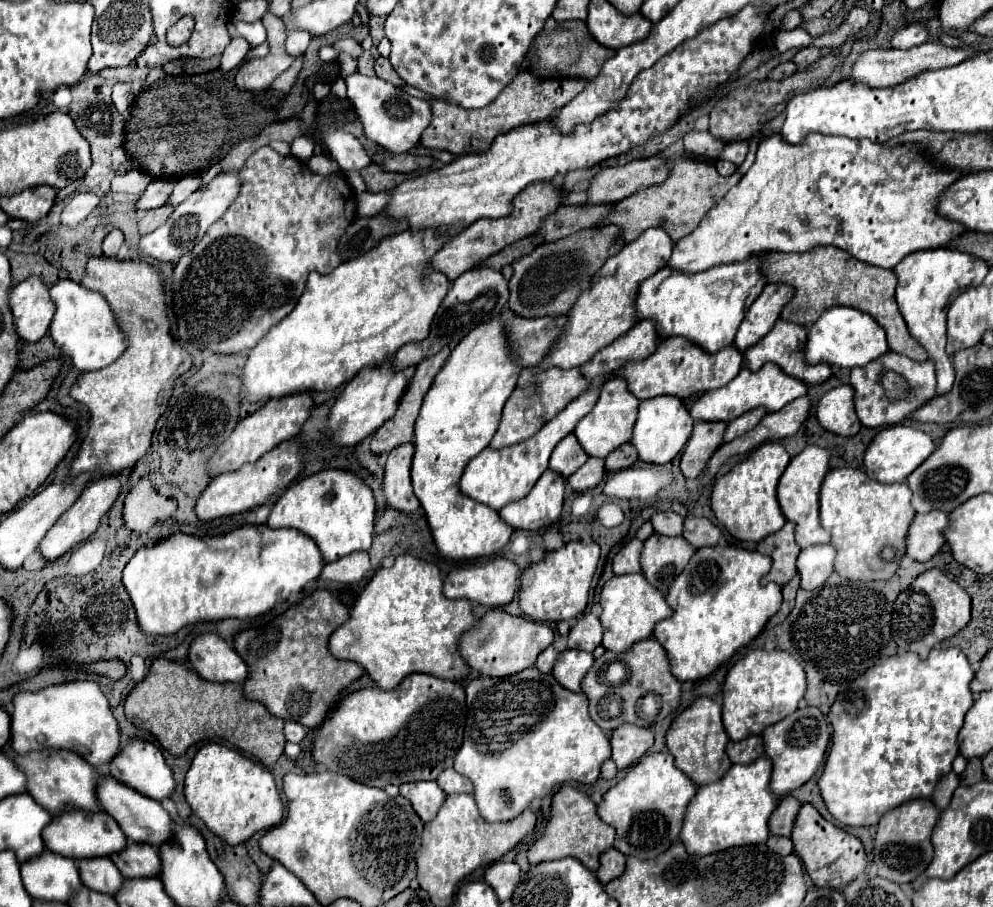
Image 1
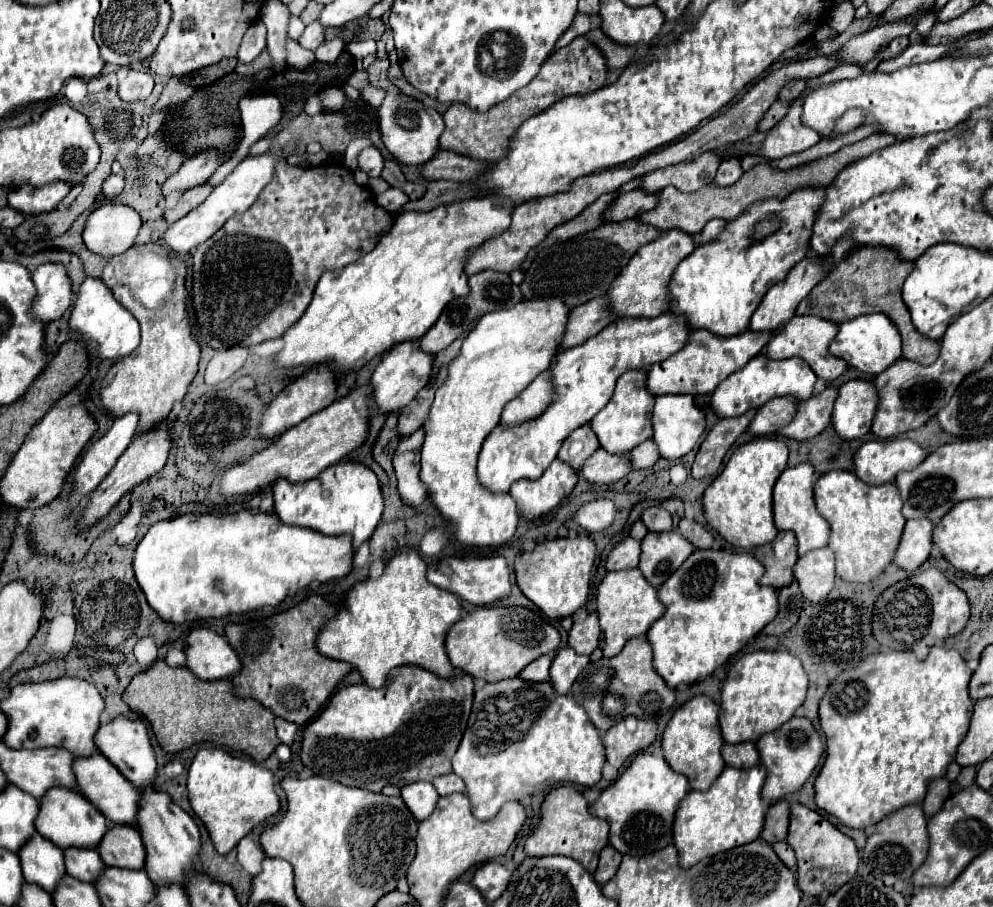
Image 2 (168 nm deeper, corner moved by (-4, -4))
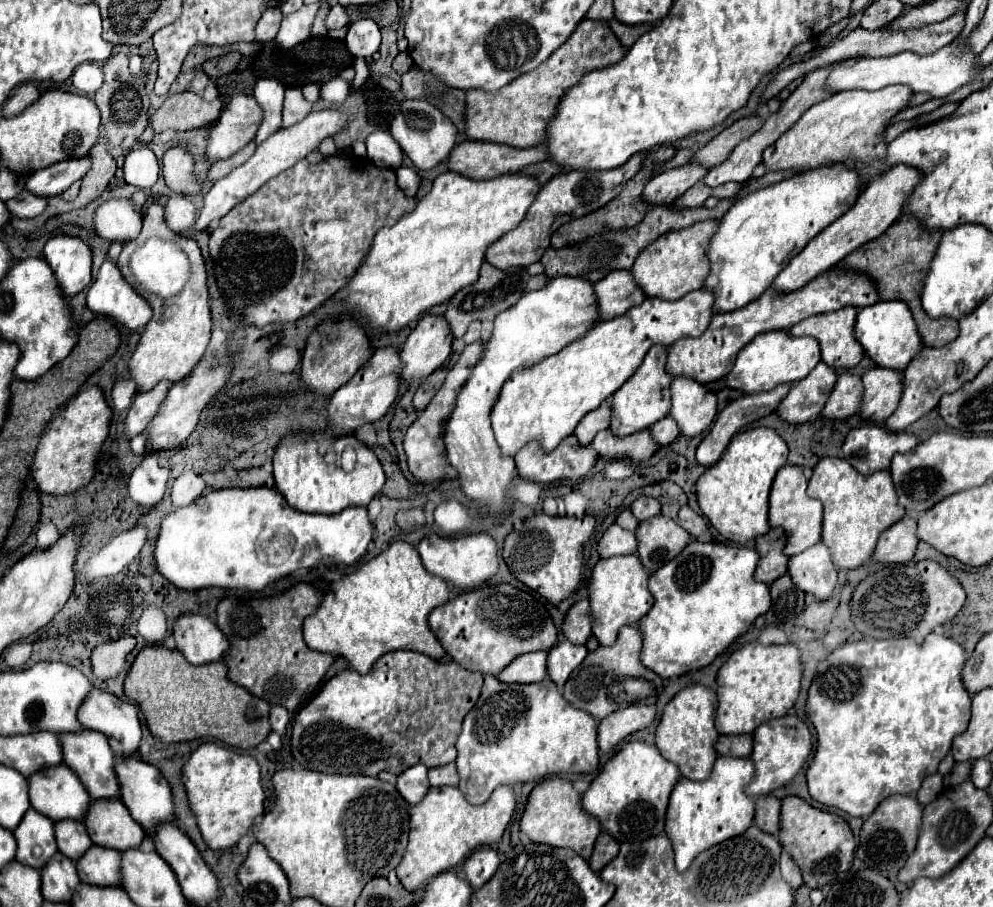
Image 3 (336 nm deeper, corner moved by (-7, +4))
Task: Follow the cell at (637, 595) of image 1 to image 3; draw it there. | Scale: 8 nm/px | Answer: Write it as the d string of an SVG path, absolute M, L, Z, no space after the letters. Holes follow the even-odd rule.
M617 555L599 559L589 579L589 603L593 615L593 635L599 645L611 645L623 625L637 625L639 619L651 609L653 595L647 589L647 571L639 563L637 555Z

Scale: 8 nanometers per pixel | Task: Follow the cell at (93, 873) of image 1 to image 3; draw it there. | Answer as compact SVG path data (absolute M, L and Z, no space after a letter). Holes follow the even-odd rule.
M63 819L63 823L53 823L53 831L57 849L69 859L79 859L79 855L83 855L93 845L81 821Z

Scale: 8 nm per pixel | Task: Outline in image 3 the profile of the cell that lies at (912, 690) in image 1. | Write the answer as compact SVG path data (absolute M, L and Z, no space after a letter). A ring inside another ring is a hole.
M929 633L921 645L917 645L911 637L879 639L879 641L877 639L859 639L859 641L845 643L841 647L837 647L835 651L831 651L829 657L817 665L817 673L811 681L811 687L807 693L807 705L805 705L805 715L809 715L807 719L811 721L811 725L815 727L815 733L817 733L817 751L807 769L807 785L809 785L811 797L815 801L819 801L821 805L829 805L829 807L841 809L853 817L865 819L867 815L871 815L871 811L875 811L879 801L883 801L889 795L897 795L897 793L915 795L917 789L921 787L923 777L929 771L929 765L939 763L949 753L953 737L961 735L969 725L971 697L961 683L961 669L965 665L965 659L967 659L965 651L957 641L953 641L951 637L945 637L945 635L937 635L937 633Z

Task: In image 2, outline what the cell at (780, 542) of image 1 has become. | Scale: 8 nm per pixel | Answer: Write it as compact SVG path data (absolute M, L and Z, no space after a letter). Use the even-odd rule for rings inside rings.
M780 531L776 541L758 547L754 555L766 567L760 585L770 585L774 589L780 589L794 579L794 565L798 561L798 553L792 531Z

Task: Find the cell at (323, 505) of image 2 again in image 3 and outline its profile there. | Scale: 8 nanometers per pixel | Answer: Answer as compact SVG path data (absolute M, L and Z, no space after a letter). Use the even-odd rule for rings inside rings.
M291 433L277 443L271 459L273 459L273 477L275 477L277 491L283 493L283 497L291 507L303 513L333 515L343 511L345 507L367 507L369 501L377 493L381 493L381 487L385 483L385 473L377 455L373 453L373 449L363 445L355 435L331 437L327 433ZM347 445L355 447L357 463L355 463L354 450L345 449ZM329 449L335 449L337 453L335 463L325 461ZM339 457L341 457L341 465L339 465Z

